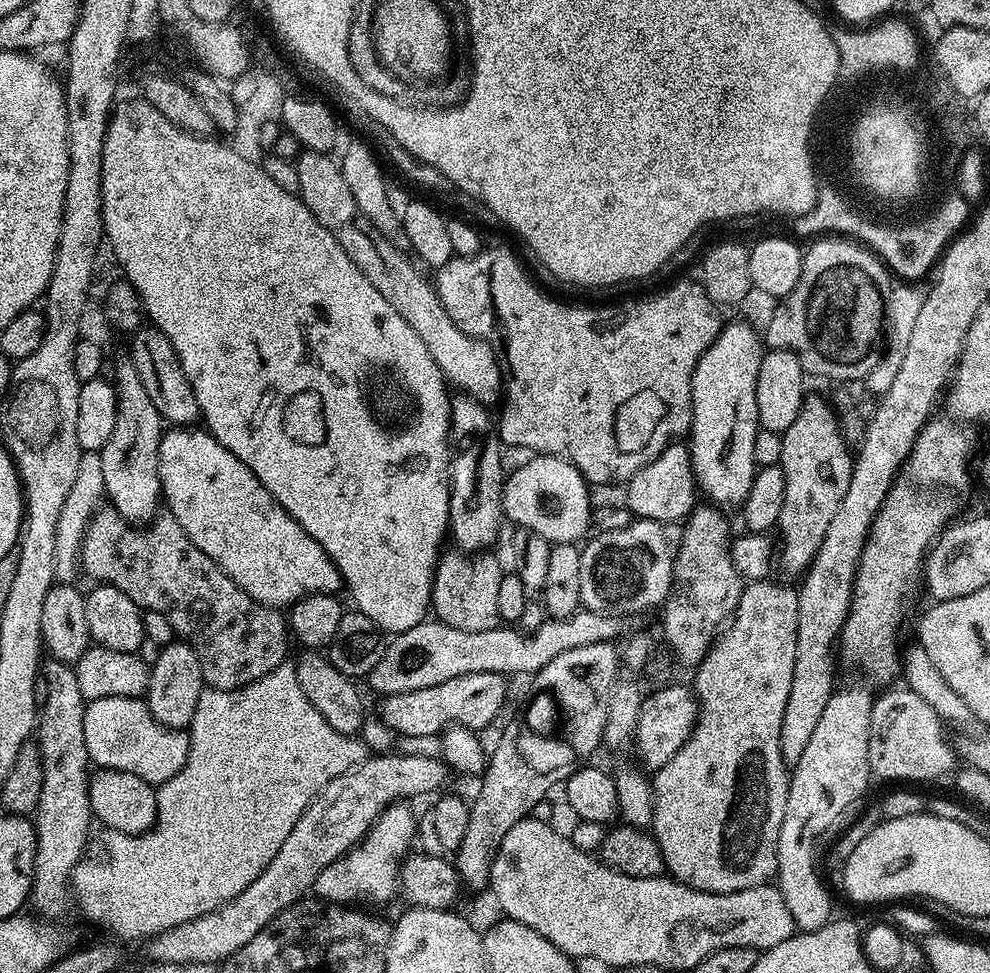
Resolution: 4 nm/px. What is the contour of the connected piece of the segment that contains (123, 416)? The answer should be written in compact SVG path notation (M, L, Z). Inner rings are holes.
M131 362L117 363L114 387L118 418L114 418L110 442L106 442L106 446L99 451L105 483L104 495L122 519L129 524L144 526L157 515L156 507L161 507L162 504L160 437L166 431L166 424L160 419L158 406L154 406L142 378L138 376L138 370Z

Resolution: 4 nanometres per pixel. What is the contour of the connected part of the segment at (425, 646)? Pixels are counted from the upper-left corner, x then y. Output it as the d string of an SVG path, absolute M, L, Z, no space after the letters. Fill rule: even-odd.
M581 610L561 620L545 619L544 624L532 632L523 632L512 626L471 632L458 630L435 618L425 618L418 626L395 633L385 643L382 659L374 670L370 670L366 684L377 692L377 697L383 698L406 694L410 690L426 690L426 686L438 686L442 682L450 682L450 678L462 678L462 674L499 672L505 678L511 677L511 672L535 674L542 670L542 666L554 662L558 654L566 654L566 650L616 642L619 636L635 633L636 620L632 614L618 616L610 612Z

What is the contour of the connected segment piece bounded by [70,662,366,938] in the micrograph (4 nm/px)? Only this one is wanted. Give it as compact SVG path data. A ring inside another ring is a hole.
M295 663L279 664L261 680L256 680L253 684L247 684L241 688L234 690L208 688L198 698L198 710L194 710L194 718L190 725L189 757L186 758L184 768L156 788L156 824L152 831L143 832L141 836L105 831L103 833L105 836L100 840L100 848L104 853L94 857L93 860L81 859L80 863L74 866L70 885L71 895L75 903L76 900L80 903L81 910L102 927L109 928L112 932L129 932L132 936L140 936L139 938L157 936L158 933L170 930L182 922L213 912L226 901L233 900L238 894L242 894L242 890L246 890L246 886L250 886L250 882L254 882L258 874L262 874L262 870L270 866L274 854L282 850L282 842L286 842L290 830L294 830L294 822L302 818L302 814L310 806L312 799L335 776L350 770L355 764L361 764L365 759L366 751L364 752L364 744L360 738L338 734L338 730L334 730L334 726L330 726L330 722L326 722L326 718L318 714L314 706L310 706L310 698L306 698L306 694L302 694L302 686L298 686Z

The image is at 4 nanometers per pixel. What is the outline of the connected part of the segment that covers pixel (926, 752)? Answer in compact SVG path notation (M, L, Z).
M899 686L900 688L893 687L891 690L884 690L881 696L877 695L872 701L872 713L870 714L870 738L872 741L868 743L868 771L873 777L881 776L884 780L936 780L939 776L944 776L948 771L951 773L952 768L952 756L954 760L954 748L950 743L948 744L948 736L946 731L946 725L941 720L940 715L934 710L930 710L930 705L927 702L922 702L922 698L918 698L918 694L914 694L906 686Z

